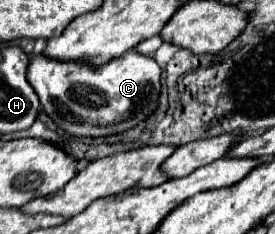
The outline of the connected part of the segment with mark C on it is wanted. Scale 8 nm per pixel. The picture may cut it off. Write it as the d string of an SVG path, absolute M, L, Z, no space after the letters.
M131 50L119 58L113 58L105 66L89 66L83 62L57 62L55 58L45 58L43 54L39 54L39 56L31 58L29 68L27 68L27 80L33 86L33 90L37 92L45 114L61 130L65 130L73 136L81 136L81 138L119 134L119 132L147 120L147 116L153 114L157 108L159 90L161 90L159 76L161 76L159 64L151 56L143 56L135 50Z

